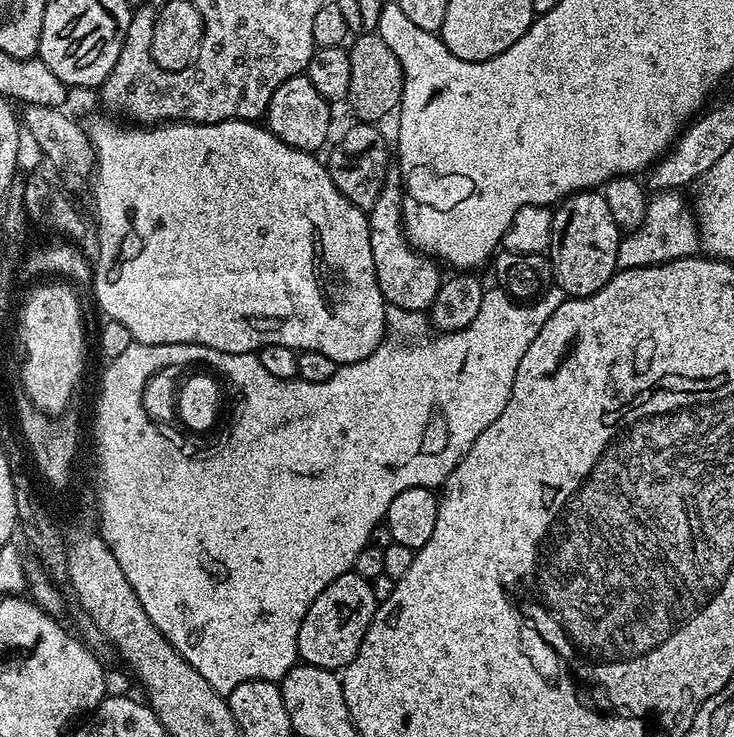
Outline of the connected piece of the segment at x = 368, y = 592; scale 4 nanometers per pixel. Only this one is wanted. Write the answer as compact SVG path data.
M350 571L334 578L314 602L310 602L310 610L306 610L306 618L302 618L302 626L298 630L298 656L305 664L313 664L319 668L342 670L358 654L358 646L362 646L362 638L370 626L376 613L377 601L370 581L362 578L356 571Z

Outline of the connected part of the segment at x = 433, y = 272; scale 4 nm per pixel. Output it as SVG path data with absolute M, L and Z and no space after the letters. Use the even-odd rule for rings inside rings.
M389 169L378 199L368 212L370 252L373 255L375 278L389 307L407 312L429 311L442 283L439 265L427 255L416 251L404 234L401 204L404 201L404 183L399 169Z

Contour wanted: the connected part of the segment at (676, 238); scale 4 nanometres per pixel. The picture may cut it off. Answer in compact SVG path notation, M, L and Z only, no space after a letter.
M664 190L648 200L645 220L635 231L621 239L618 265L625 268L646 268L649 264L664 264L667 260L681 260L700 248L700 233L693 209L676 190Z

